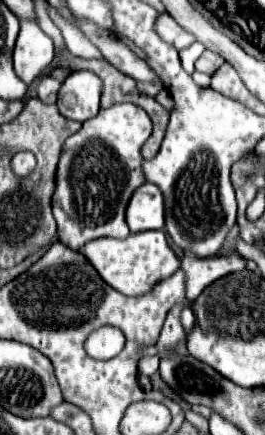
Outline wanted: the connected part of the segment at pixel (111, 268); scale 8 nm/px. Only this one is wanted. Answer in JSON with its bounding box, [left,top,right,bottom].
[82,231,180,295]

